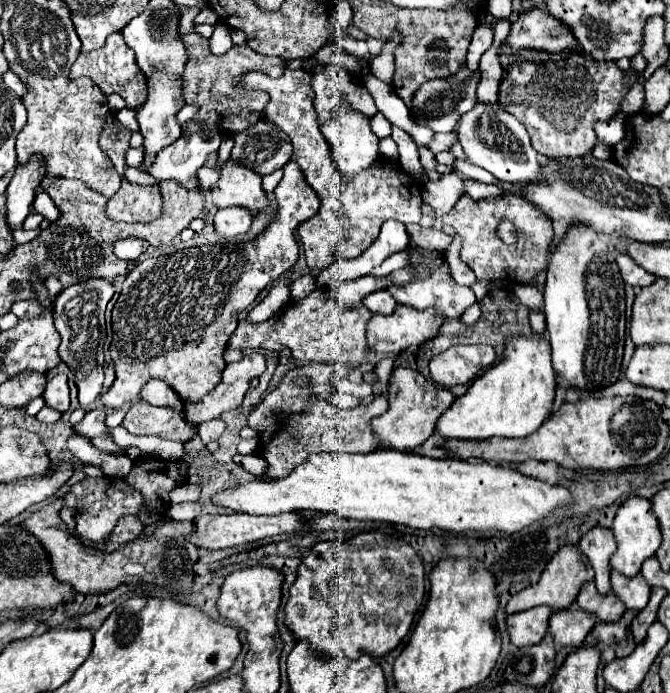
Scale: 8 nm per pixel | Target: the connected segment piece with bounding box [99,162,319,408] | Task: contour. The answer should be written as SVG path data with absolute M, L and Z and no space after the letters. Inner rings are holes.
M287 162L287 166L283 168L283 178L275 188L275 196L279 200L279 214L269 224L269 228L253 242L239 246L197 246L167 256L147 258L127 274L111 318L113 340L109 352L115 364L115 382L105 394L99 396L105 408L121 408L125 404L131 404L133 400L139 400L143 386L153 378L159 378L167 386L171 386L185 404L201 402L201 398L221 382L221 372L225 368L223 354L227 348L227 340L237 328L239 312L245 310L263 288L267 288L273 280L281 278L287 270L293 268L299 256L299 244L293 236L293 230L303 220L313 218L319 210L317 194L305 184L303 172L293 162Z

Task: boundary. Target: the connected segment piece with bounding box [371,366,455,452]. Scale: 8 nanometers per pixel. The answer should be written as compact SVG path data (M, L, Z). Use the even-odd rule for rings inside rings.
M402 366L393 370L387 396L389 396L389 410L385 414L373 418L371 428L379 440L379 446L401 450L401 452L411 452L417 446L421 446L433 434L433 428L435 428L439 416L455 400L455 394L451 390L447 390L445 386L433 384L431 380L425 380L425 376L417 370Z

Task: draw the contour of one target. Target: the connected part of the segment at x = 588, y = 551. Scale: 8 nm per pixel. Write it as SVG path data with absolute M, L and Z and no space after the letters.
M593 528L589 530L583 540L579 542L579 550L587 556L589 564L595 570L595 584L601 596L611 592L609 574L611 574L611 556L615 554L615 538L613 532L607 528Z

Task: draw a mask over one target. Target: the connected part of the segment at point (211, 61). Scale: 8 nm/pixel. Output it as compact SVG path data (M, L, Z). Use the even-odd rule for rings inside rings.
M185 34L181 36L181 42L187 50L187 64L181 76L181 98L185 104L199 106L199 112L181 126L181 132L185 136L199 132L199 126L207 128L207 132L217 134L229 134L235 136L261 120L265 114L265 106L269 104L269 94L265 92L241 92L235 90L233 84L239 82L239 76L251 70L259 70L267 76L281 76L285 72L285 58L281 56L263 56L257 54L253 48L245 46L233 46L225 54L213 54L209 50L209 40L201 38L199 34Z

